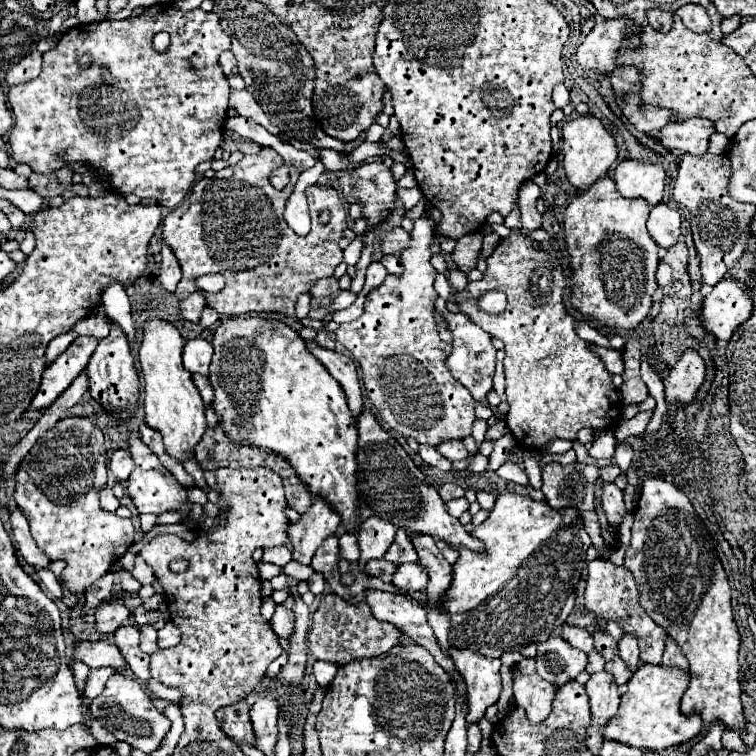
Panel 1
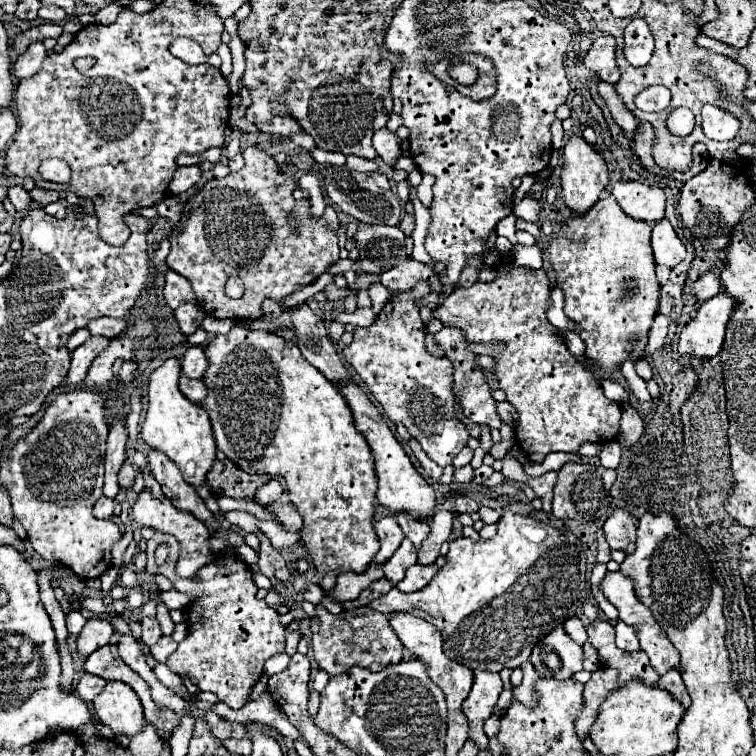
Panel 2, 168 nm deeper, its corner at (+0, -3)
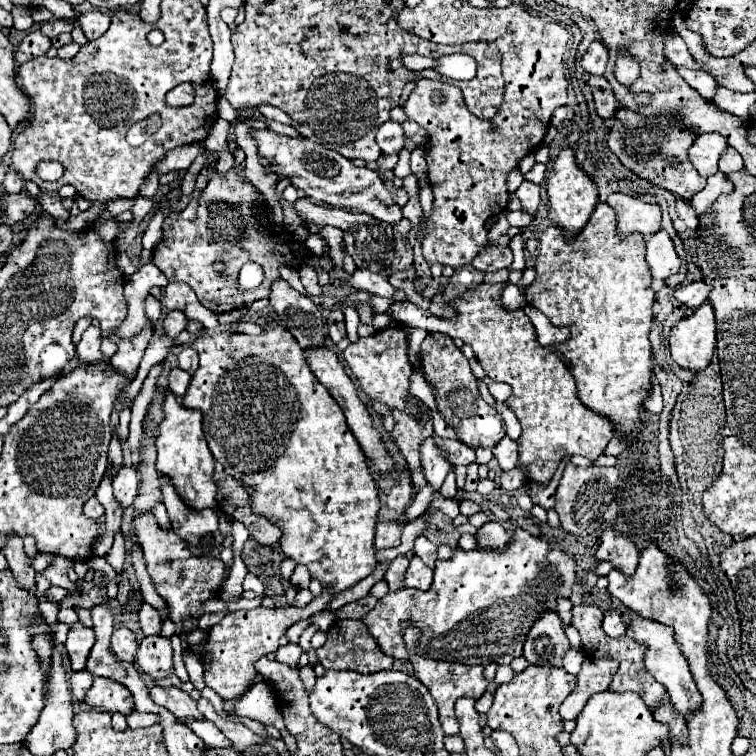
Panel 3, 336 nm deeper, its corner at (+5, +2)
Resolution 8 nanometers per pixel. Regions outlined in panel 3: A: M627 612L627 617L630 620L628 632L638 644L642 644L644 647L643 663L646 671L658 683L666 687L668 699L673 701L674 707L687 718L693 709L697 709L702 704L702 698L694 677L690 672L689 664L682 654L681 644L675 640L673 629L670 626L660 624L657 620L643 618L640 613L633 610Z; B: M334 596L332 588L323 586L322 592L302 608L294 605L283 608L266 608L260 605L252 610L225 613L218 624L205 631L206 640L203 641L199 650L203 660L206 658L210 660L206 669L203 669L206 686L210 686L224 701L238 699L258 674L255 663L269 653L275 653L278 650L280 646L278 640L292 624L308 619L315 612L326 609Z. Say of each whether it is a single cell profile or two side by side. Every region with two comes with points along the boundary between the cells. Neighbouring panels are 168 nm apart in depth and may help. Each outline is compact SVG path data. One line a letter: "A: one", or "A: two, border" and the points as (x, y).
A: one
B: one

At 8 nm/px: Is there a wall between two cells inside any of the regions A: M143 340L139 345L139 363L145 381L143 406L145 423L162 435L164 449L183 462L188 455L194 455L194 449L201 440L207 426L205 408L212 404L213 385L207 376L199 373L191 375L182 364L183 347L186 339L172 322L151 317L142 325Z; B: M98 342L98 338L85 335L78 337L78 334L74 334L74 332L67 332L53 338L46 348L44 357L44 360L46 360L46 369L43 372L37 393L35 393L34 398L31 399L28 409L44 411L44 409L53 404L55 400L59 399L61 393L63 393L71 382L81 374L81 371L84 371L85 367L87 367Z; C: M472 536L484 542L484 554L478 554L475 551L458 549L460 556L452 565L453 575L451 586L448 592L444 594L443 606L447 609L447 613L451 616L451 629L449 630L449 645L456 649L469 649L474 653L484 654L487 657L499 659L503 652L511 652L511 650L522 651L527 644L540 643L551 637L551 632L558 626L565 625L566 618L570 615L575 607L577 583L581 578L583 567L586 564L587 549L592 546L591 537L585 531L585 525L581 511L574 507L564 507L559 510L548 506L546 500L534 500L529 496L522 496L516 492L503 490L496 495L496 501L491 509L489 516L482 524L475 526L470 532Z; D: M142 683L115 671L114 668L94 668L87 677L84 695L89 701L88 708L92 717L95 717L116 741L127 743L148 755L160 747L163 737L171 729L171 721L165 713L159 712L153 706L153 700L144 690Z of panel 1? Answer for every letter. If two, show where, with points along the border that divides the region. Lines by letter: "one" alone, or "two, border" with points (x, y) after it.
A: two, border (192, 375), (192, 381), (198, 394), (206, 405)
B: two, border (77, 337), (55, 359), (46, 365)
C: one
D: two, border (115, 673), (106, 680), (97, 698), (89, 701)

